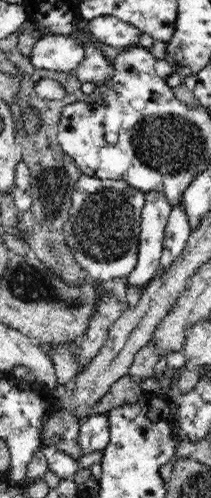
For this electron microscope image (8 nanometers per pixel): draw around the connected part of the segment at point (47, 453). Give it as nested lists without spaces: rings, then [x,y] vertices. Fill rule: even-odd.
[[[40,444],[39,450],[47,459],[48,468],[55,472],[61,479],[72,479],[73,475],[82,468],[90,468],[92,464],[99,463],[103,452],[96,453],[95,456],[84,454],[81,458],[68,458],[68,456],[57,450],[55,445]]]

